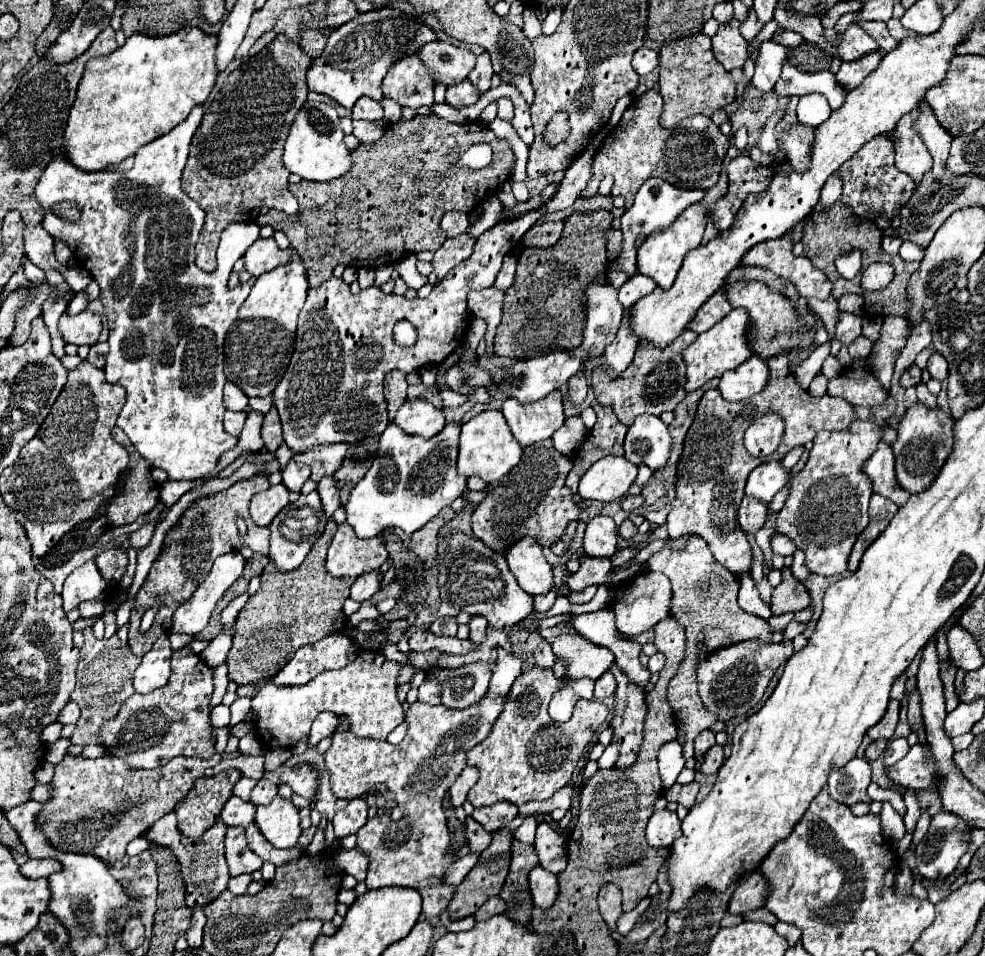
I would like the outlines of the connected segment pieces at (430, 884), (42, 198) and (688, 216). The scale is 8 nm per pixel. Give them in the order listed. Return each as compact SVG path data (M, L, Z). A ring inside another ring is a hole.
M485 694L479 702L465 710L453 710L415 702L407 710L409 730L399 746L385 740L359 738L351 732L335 732L331 748L325 752L325 768L331 776L331 792L337 798L349 800L365 794L377 782L385 782L395 794L395 804L390 815L375 816L363 826L363 840L357 848L367 854L367 888L383 886L411 886L423 896L423 912L439 916L447 910L455 894L455 886L445 884L447 868L457 860L449 852L451 836L441 800L459 772L465 768L465 752L483 742L495 718L503 710L505 698Z
M199 104L191 110L191 114L179 122L173 130L169 130L167 134L159 136L157 140L145 144L143 148L137 150L135 154L135 166L129 170L129 172L83 172L79 168L75 168L73 164L69 164L63 156L59 156L55 162L51 162L41 180L37 182L35 186L35 198L37 202L43 206L45 210L45 218L43 218L43 228L55 238L55 240L61 240L69 246L69 250L73 252L75 256L75 262L79 266L83 266L83 270L87 270L93 280L97 280L99 288L101 288L101 302L103 302L103 308L105 308L105 316L109 320L109 354L107 354L107 364L105 364L105 378L107 382L111 384L119 384L127 390L127 402L123 406L123 410L119 412L119 418L117 418L117 426L129 436L129 440L133 442L135 450L149 462L151 468L161 468L169 474L169 480L203 480L205 476L213 474L215 468L217 468L217 462L221 458L223 452L231 450L237 446L237 438L227 434L223 430L223 384L225 384L225 374L223 374L223 342L225 342L225 332L229 330L231 322L237 318L237 310L239 306L245 302L245 298L249 296L249 290L251 286L247 284L241 284L233 290L227 288L227 278L231 274L231 268L233 264L245 254L245 250L259 238L259 226L255 222L239 222L239 224L229 224L223 232L223 238L219 240L219 248L217 248L217 270L213 272L203 272L195 266L195 244L197 244L197 238L199 238L199 232L205 224L205 212L203 208L199 208L197 202L193 202L181 188L181 172L185 168L185 162L187 162L187 154L189 154L189 144L191 144L191 138L195 134L195 130L199 128L201 124L201 118L203 118L203 112L205 112L205 106ZM59 202L71 202L79 208L81 216L77 222L69 222L61 216L57 216L53 212L55 204Z
M691 204L687 210L683 210L683 214L673 222L671 228L663 230L661 234L651 234L641 244L641 248L637 252L637 268L639 268L639 272L653 278L659 288L663 288L663 290L671 288L671 284L673 284L673 280L675 280L675 276L677 276L677 272L681 268L681 262L683 262L685 254L701 244L705 224L707 224L707 210L701 204Z

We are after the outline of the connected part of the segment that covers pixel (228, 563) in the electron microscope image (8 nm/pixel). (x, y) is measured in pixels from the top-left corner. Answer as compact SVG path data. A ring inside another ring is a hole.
M239 552L223 554L215 560L209 576L199 584L195 594L175 610L171 620L171 632L175 634L199 634L215 610L217 600L225 590L243 574L245 558Z

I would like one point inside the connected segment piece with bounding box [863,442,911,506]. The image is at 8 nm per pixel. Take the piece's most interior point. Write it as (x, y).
(880, 467)

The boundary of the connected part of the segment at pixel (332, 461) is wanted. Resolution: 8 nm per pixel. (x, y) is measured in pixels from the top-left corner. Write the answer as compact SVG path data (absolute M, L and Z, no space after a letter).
M339 442L335 446L311 446L311 450L305 450L305 454L293 454L291 460L307 464L311 468L311 480L319 482L325 476L333 476L347 452L347 444Z

